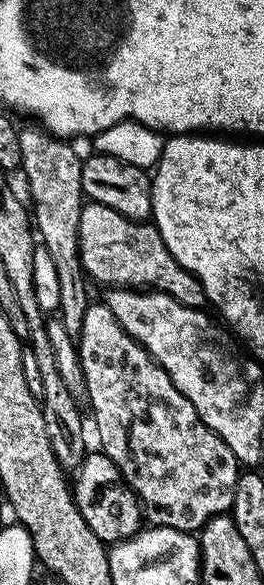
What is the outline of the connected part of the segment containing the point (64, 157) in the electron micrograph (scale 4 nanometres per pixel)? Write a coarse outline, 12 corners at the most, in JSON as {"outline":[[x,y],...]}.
{"outline":[[37,124],[19,133],[36,233],[57,269],[61,325],[91,303],[79,258],[84,161]]}

